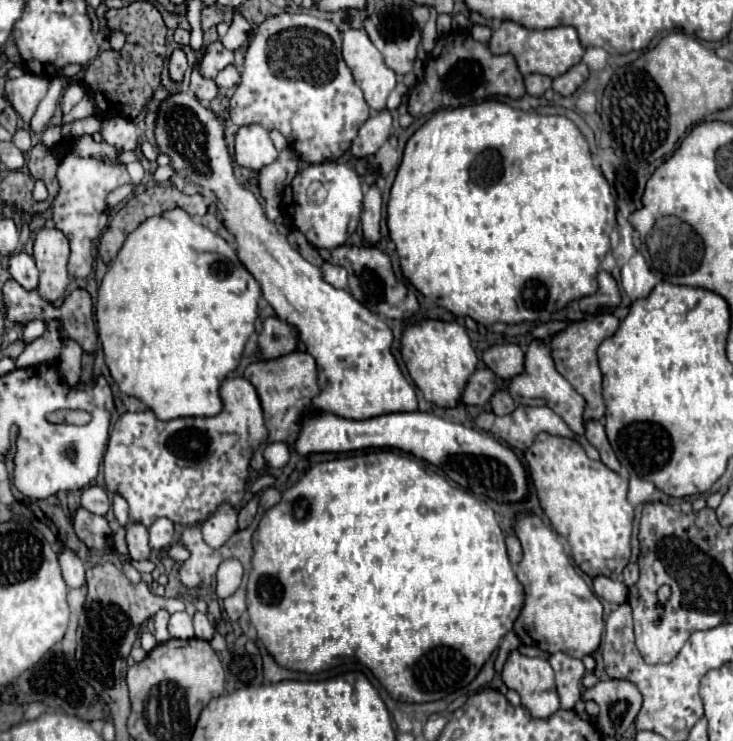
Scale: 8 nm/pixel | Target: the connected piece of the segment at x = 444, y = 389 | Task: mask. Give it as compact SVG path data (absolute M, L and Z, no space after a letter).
M422 320L404 328L400 338L400 354L408 368L410 378L424 394L424 398L436 406L456 406L470 374L476 370L476 354L470 346L466 328L458 322Z

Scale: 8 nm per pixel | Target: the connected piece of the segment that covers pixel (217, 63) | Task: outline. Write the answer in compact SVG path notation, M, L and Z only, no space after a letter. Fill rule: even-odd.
M212 42L212 44L208 44L208 48L202 52L198 70L200 70L200 74L202 74L204 78L216 78L216 74L218 74L222 68L226 68L228 64L232 64L232 60L234 60L234 54L232 54L230 50L226 50L226 48L222 46L222 42Z

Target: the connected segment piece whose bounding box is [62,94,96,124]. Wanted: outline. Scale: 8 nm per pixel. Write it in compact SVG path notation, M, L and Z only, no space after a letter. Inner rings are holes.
M86 94L86 96L82 98L82 102L80 102L76 108L72 108L72 112L66 114L66 118L62 116L62 124L70 124L70 122L76 122L76 120L82 120L82 118L86 118L86 116L92 116L94 112L96 112L94 100Z

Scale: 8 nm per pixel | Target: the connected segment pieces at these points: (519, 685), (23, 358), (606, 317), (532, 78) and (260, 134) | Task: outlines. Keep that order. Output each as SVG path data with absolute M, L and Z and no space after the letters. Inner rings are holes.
M514 650L504 664L502 680L510 690L516 690L520 694L522 706L528 708L532 716L546 720L548 716L552 716L552 712L560 710L556 678L548 660L528 658ZM552 688L554 694L546 694Z
M54 318L48 322L46 332L24 348L24 352L16 360L16 368L56 362L56 358L60 356L60 344L62 344L62 320Z
M596 314L596 316L588 316L582 322L572 322L566 330L558 332L554 336L554 342L550 340L550 348L552 348L552 360L556 364L556 370L572 384L572 388L576 388L576 392L580 392L580 396L584 396L586 400L586 408L584 408L584 424L588 424L588 420L600 420L604 418L604 400L602 400L602 374L598 368L598 358L596 358L596 350L602 344L602 340L606 340L608 336L614 336L616 328L618 328L620 320L614 314Z
M528 74L524 76L524 86L526 86L526 94L542 96L552 86L552 78L542 74Z
M260 124L240 126L236 132L234 148L236 164L254 172L270 166L278 158L278 150L270 140L270 132Z

